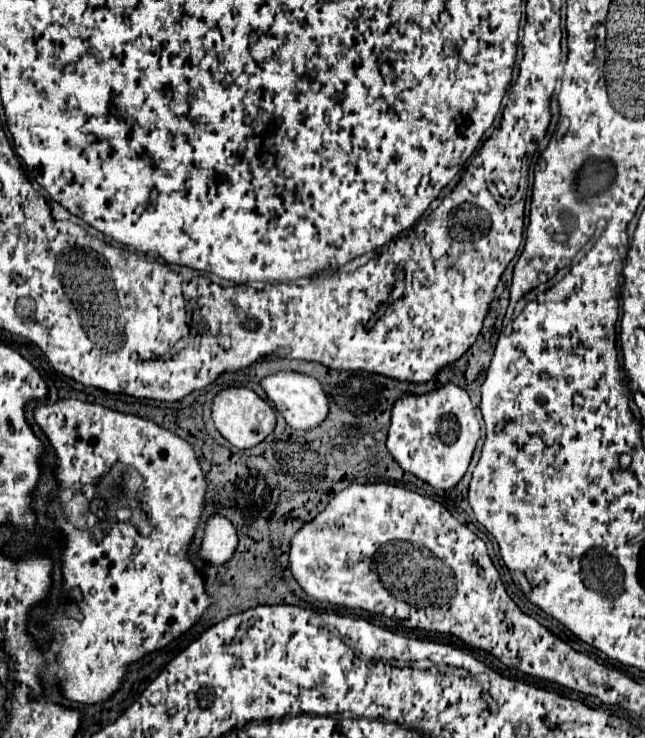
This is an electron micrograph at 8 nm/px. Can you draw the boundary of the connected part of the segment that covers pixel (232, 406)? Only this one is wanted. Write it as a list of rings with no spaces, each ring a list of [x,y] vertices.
[[[232,385],[232,387],[222,389],[214,397],[214,401],[212,401],[212,421],[214,421],[216,429],[222,433],[222,437],[228,439],[234,447],[250,449],[274,431],[276,415],[274,415],[274,409],[268,405],[268,401],[260,399],[252,389]]]

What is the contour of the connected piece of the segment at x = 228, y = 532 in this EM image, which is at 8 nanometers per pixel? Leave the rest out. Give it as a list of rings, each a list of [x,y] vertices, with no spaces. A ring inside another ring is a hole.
[[[210,515],[204,527],[204,539],[198,549],[198,557],[214,567],[228,563],[238,547],[238,535],[230,519],[222,515]]]

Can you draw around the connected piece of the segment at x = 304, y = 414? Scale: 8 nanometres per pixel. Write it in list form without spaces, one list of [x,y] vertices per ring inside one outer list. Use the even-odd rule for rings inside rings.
[[[278,371],[274,375],[262,377],[260,385],[266,391],[268,399],[274,403],[276,411],[286,419],[286,423],[292,429],[306,431],[306,429],[316,427],[318,423],[322,423],[322,419],[326,419],[326,415],[328,415],[326,395],[324,395],[320,383],[310,375],[304,375],[300,371]]]

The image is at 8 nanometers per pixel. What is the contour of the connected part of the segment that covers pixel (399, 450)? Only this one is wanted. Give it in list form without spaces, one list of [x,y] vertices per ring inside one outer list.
[[[446,383],[422,395],[404,393],[394,403],[386,447],[404,471],[436,489],[452,489],[464,477],[478,439],[480,425],[468,393],[454,383]]]

